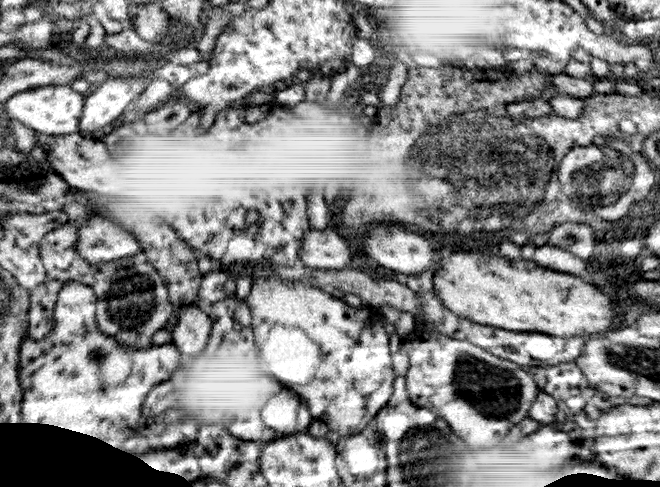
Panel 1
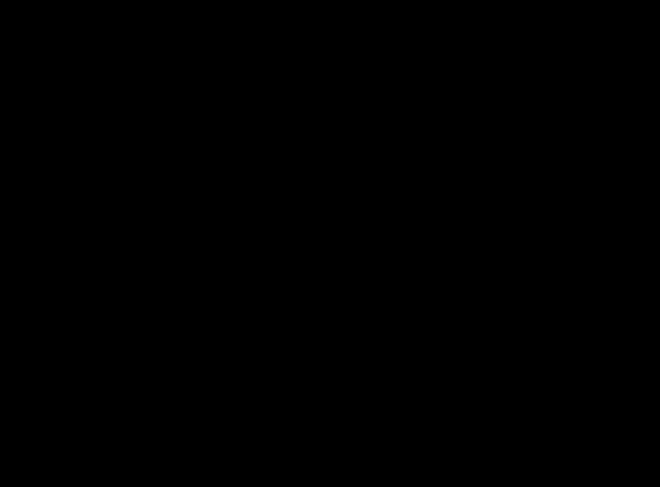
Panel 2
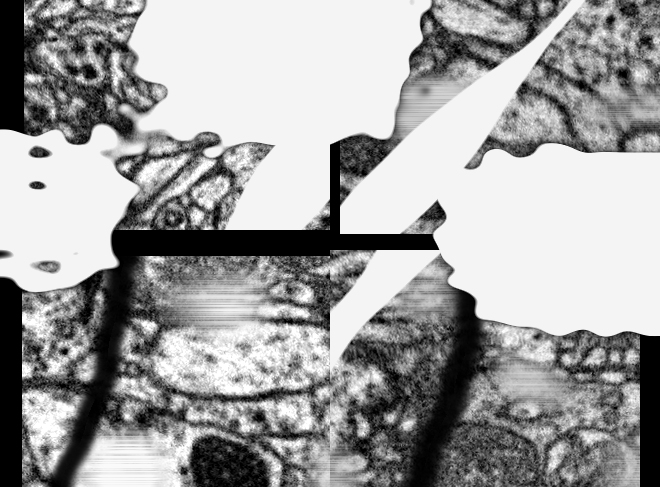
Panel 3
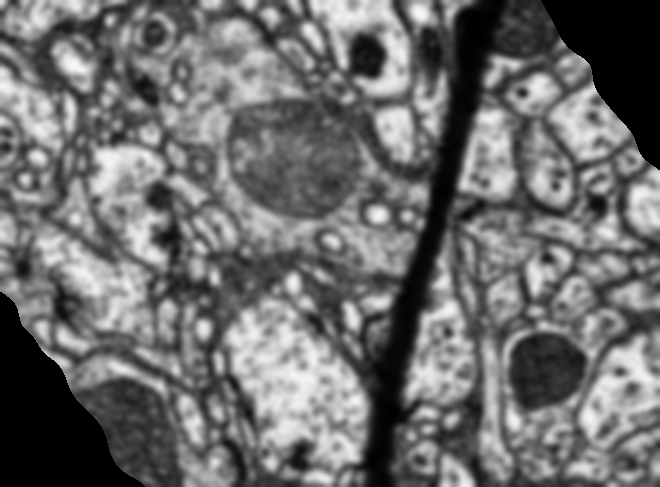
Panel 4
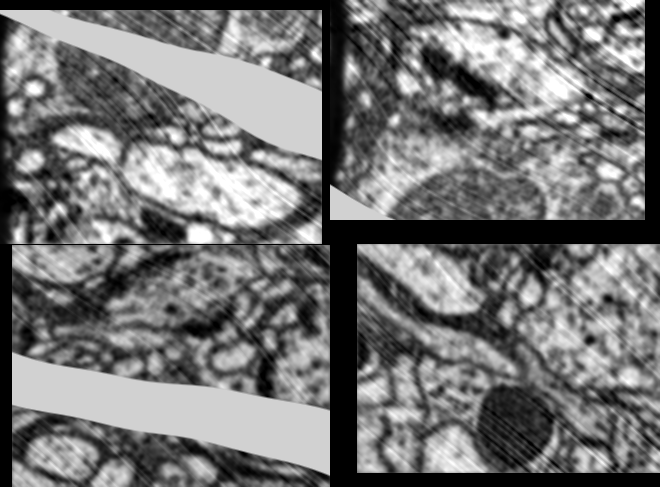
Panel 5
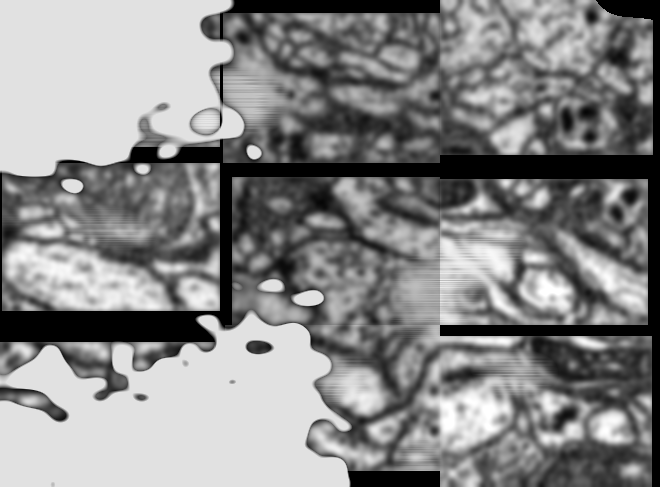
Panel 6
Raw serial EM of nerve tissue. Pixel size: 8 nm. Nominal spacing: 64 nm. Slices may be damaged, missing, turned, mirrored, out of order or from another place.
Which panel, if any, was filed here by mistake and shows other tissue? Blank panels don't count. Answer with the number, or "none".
none

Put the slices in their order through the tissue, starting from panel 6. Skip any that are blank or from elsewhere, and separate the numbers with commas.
6, 3, 1, 5, 4

